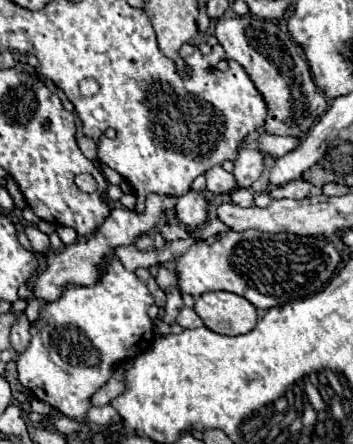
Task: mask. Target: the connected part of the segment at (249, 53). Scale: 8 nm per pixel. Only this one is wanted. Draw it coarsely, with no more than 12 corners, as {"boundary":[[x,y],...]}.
{"boundary":[[269,20],[215,36],[267,104],[263,130],[305,140],[327,112],[307,60]]}

